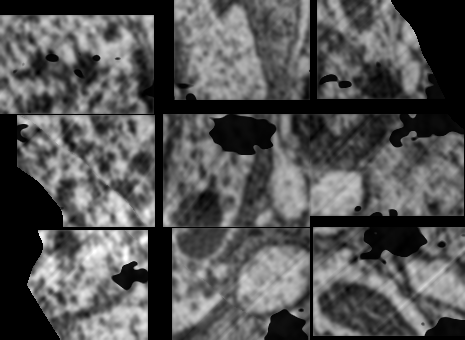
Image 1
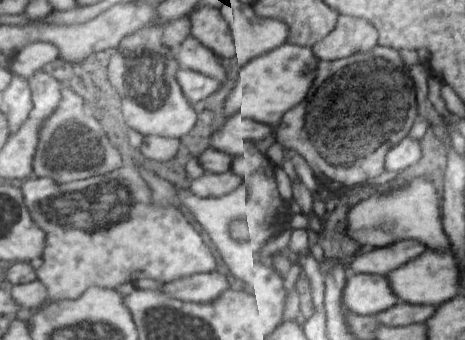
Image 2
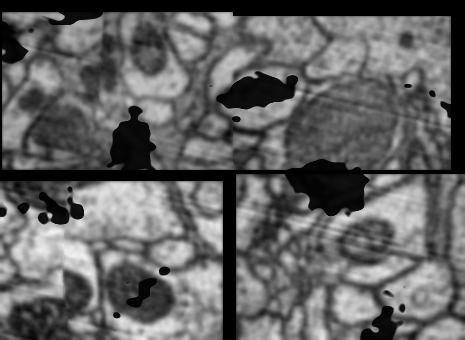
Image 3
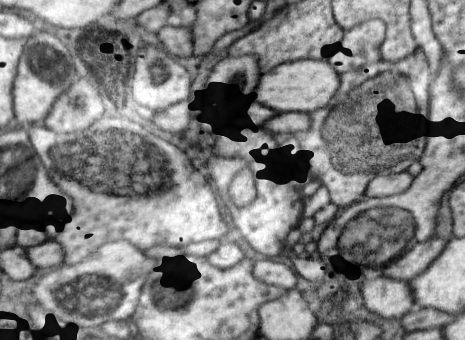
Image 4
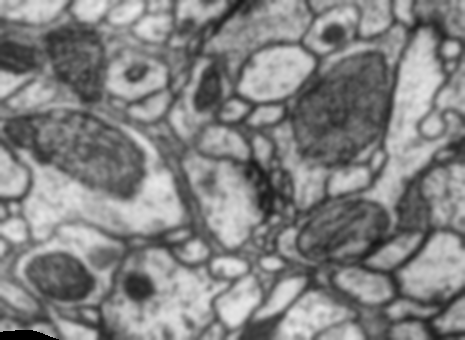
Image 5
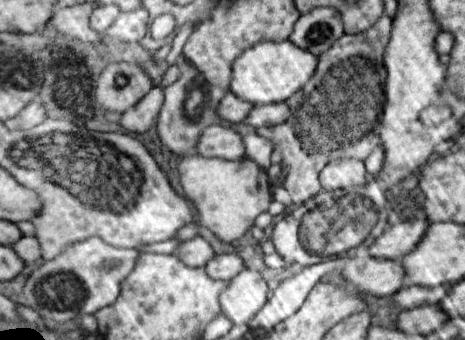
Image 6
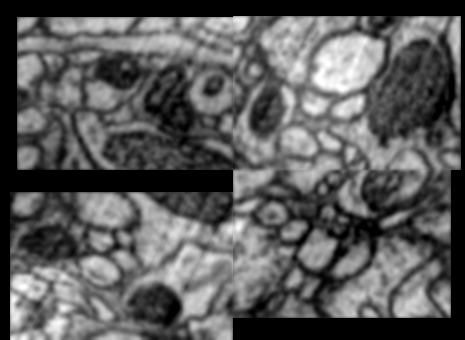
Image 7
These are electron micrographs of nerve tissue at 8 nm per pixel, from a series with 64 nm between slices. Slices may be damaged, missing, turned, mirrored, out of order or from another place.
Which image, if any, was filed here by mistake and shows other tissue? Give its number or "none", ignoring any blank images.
1

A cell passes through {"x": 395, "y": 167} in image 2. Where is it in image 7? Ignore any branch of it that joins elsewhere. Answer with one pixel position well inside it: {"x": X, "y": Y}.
{"x": 409, "y": 167}

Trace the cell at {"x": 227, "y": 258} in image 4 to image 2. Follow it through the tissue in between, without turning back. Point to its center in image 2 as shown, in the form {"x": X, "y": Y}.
{"x": 202, "y": 287}

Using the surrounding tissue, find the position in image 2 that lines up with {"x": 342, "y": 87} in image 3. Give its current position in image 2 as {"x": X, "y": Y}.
{"x": 356, "y": 64}

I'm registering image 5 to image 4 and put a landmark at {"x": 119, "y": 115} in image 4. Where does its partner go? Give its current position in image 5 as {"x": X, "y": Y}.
{"x": 84, "y": 98}

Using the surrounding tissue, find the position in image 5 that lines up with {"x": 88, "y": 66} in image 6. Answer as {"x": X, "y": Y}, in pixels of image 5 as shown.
{"x": 99, "y": 58}

